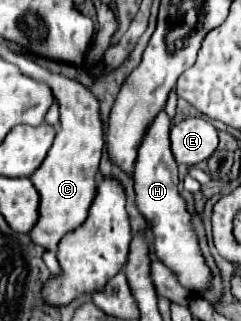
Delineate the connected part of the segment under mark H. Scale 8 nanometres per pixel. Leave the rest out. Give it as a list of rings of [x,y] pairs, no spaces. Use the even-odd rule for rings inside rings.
[[[164,110],[158,112],[158,118],[154,118],[154,124],[150,124],[146,138],[140,144],[134,168],[134,190],[138,210],[152,224],[156,256],[176,272],[180,284],[198,294],[210,284],[210,270],[202,258],[198,236],[190,224],[192,216],[186,210],[186,202],[178,194],[178,168],[170,150],[170,118]]]

